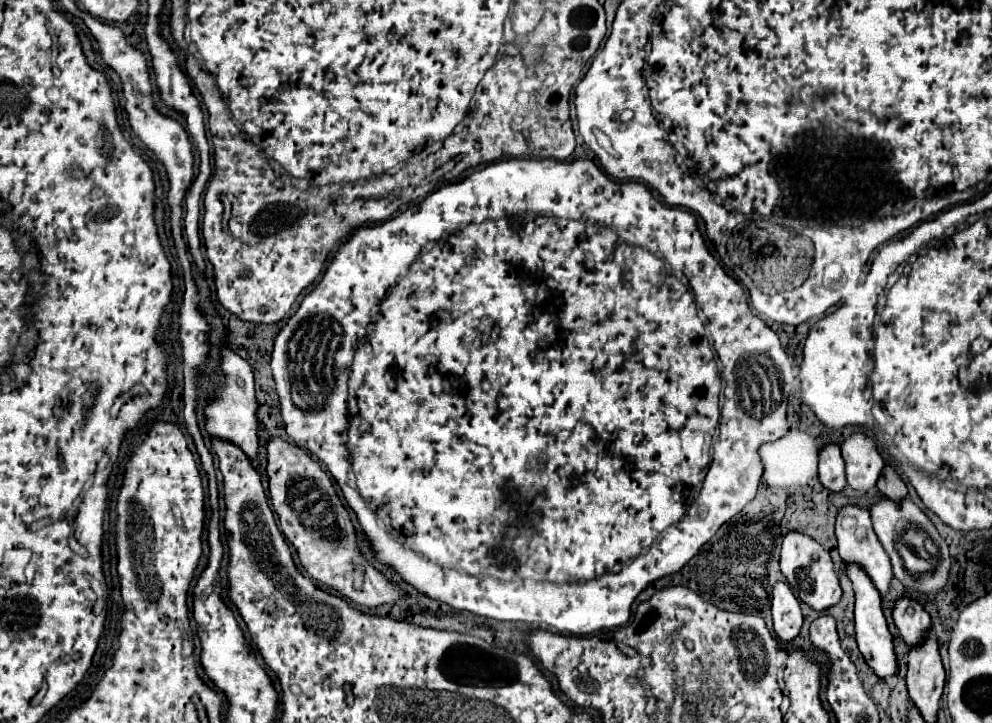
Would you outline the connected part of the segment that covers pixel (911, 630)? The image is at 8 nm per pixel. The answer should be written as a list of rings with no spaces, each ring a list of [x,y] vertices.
[[[902,596],[896,600],[894,610],[892,610],[892,618],[910,648],[914,644],[920,644],[920,640],[926,636],[926,632],[932,626],[930,614],[924,610],[924,606],[908,596]]]

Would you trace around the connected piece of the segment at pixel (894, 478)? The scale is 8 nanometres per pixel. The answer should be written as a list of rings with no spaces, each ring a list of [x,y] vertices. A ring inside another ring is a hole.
[[[884,466],[884,470],[882,470],[882,474],[880,474],[880,478],[878,478],[878,490],[886,496],[886,498],[890,498],[890,500],[894,500],[894,502],[900,502],[900,500],[904,500],[904,496],[908,494],[906,492],[906,484],[902,482],[902,478],[898,476],[898,472],[892,468],[892,466]]]

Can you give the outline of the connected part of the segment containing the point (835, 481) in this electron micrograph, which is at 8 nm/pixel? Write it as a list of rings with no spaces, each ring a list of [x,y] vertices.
[[[826,444],[820,450],[818,474],[820,474],[820,482],[828,490],[832,490],[832,492],[842,492],[844,490],[846,474],[844,474],[844,460],[842,460],[838,444]]]

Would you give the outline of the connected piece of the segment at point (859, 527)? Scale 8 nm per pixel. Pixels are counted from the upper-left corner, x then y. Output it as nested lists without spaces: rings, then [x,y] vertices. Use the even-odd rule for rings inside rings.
[[[842,506],[838,510],[838,516],[836,516],[836,538],[838,538],[838,550],[840,550],[842,560],[844,562],[858,562],[868,572],[874,586],[882,594],[886,594],[888,584],[892,580],[892,568],[890,568],[888,554],[884,554],[884,548],[882,548],[878,536],[874,534],[868,510],[866,508],[856,508],[856,506]]]

